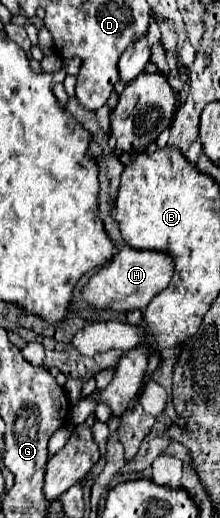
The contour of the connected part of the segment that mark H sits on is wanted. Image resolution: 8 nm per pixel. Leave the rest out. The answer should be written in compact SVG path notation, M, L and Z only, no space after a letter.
M124 245L118 255L106 263L84 287L84 299L96 309L112 309L112 311L144 311L154 295L164 291L172 279L174 261L168 253L162 251L136 251Z

